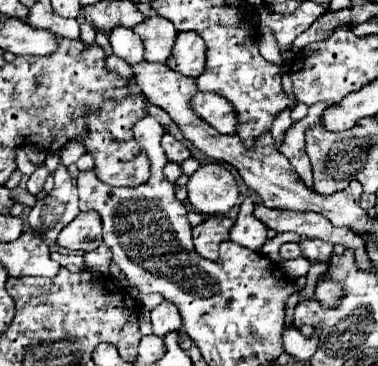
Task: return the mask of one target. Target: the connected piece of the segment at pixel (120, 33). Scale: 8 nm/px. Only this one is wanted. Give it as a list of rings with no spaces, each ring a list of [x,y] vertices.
[[[114,27],[114,31],[110,31],[110,43],[112,43],[114,53],[130,65],[136,65],[144,59],[142,41],[128,27]]]

